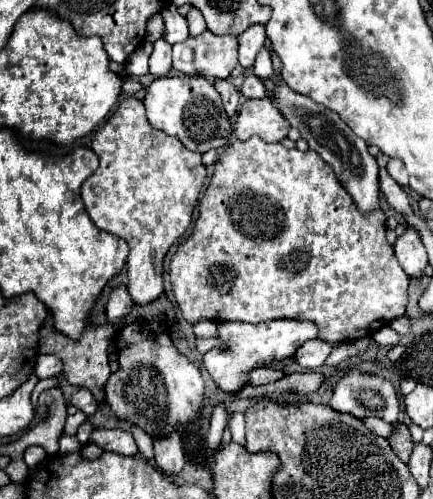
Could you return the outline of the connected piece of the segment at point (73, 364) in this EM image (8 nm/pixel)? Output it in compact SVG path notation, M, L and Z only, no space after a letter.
M51 318L45 320L43 330L39 332L39 352L45 354L55 354L61 362L63 362L63 376L67 378L69 384L75 384L79 388L87 388L91 390L91 394L95 398L99 398L99 402L105 402L105 392L103 386L107 382L107 378L111 376L111 368L109 368L109 358L107 358L107 346L115 336L115 330L111 324L105 326L87 326L81 340L71 340L59 332L55 332L51 328Z

